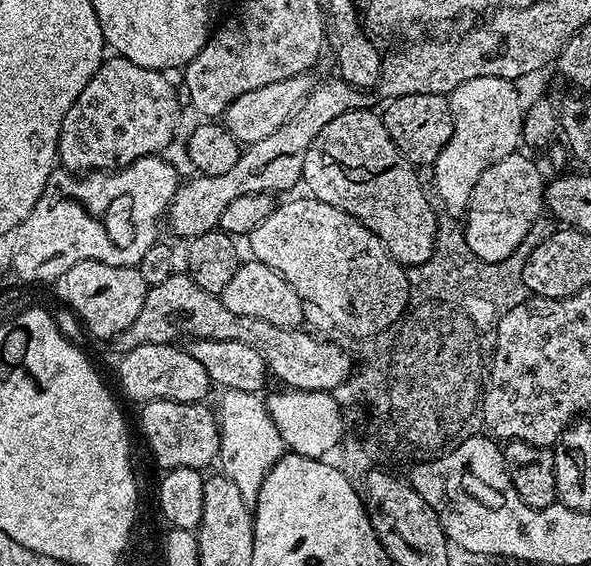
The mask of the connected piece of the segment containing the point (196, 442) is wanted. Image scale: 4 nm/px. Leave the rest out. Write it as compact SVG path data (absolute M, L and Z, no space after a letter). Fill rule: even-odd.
M156 399L144 404L141 411L141 431L157 458L161 469L170 467L196 467L205 469L218 458L221 449L221 430L217 428L217 416L205 408L204 402L180 403Z

